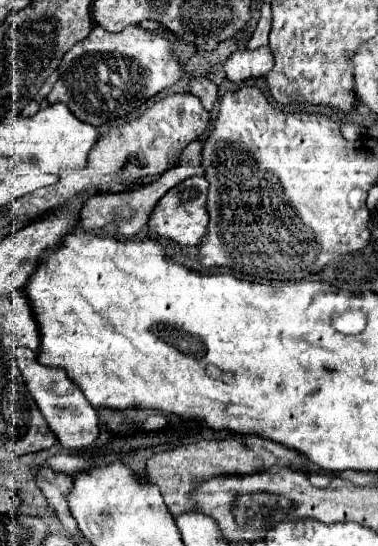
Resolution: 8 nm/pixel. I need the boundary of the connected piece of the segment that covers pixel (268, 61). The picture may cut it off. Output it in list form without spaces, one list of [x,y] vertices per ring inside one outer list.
[[[258,48],[258,50],[243,49],[240,52],[234,52],[226,64],[226,76],[230,82],[240,84],[250,78],[264,78],[274,66],[274,56],[270,54],[270,48]]]

